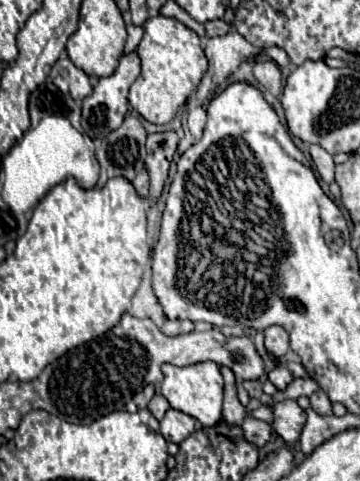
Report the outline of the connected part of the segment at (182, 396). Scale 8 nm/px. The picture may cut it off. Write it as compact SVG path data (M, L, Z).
M212 361L188 365L188 367L176 367L176 365L164 365L162 367L164 381L160 387L160 393L166 397L172 409L178 409L190 417L194 417L202 427L212 427L216 425L222 417L222 389L224 381L220 375L220 369Z

